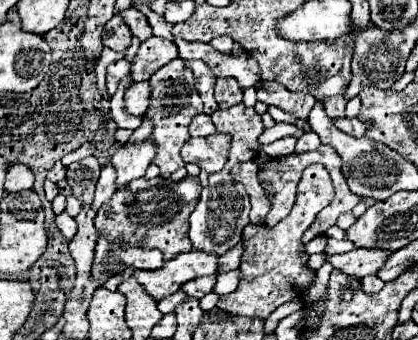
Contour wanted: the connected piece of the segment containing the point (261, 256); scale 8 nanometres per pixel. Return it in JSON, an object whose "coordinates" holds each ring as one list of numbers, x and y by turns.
{"coordinates":[[312,164,302,174,296,208,292,208,290,216,280,220,274,228,248,224,248,228,243,230,244,254,240,264,240,284,232,294,218,300,218,308,234,316,256,316,264,320,284,302,302,298,302,294,316,278,316,272,308,268,308,254,304,252,302,232,312,224,316,214,332,202,332,196,334,188,326,168,322,164]]}

